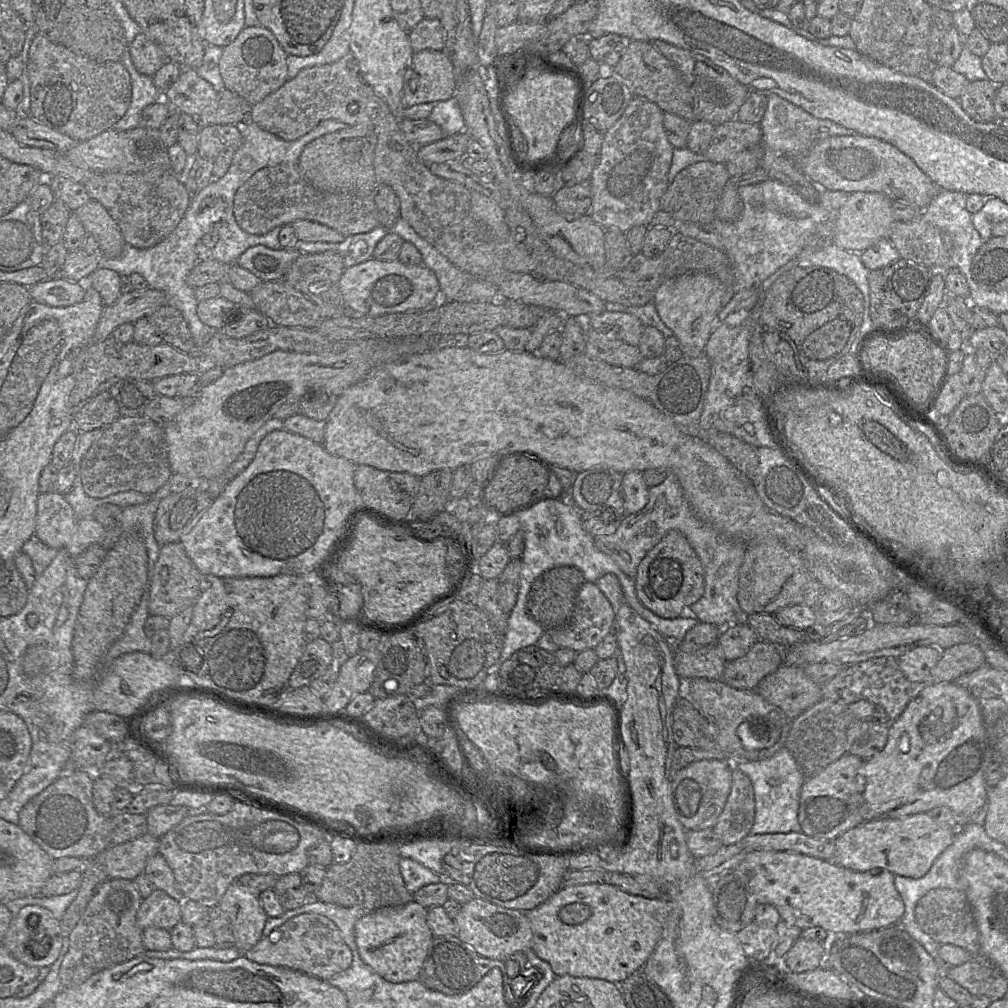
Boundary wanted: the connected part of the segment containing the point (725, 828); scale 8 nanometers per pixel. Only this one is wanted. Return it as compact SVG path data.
M732 769L731 790L713 832L723 846L741 841L750 834L755 818L754 790L750 778Z

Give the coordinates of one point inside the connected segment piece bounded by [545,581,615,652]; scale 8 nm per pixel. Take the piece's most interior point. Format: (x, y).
(593, 618)

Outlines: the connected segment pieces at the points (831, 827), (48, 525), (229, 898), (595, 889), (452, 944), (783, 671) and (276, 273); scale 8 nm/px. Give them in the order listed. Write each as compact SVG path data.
M845 754L816 776L805 780L798 810L802 833L814 839L835 840L864 822L861 807L864 804L865 778L860 775L864 761L858 756Z
M56 492L41 493L37 501L35 536L47 546L56 550L65 549L75 559L89 546L104 539L106 529L95 519L78 518L64 495Z
M234 881L223 895L219 906L230 921L234 947L244 955L263 938L263 929L268 919L259 894Z
M606 883L562 886L544 903L524 912L532 929L532 949L548 962L556 976L570 975L621 983L631 974L642 970L656 948L671 912L667 898L646 898L632 895Z
M457 935L433 937L418 980L427 988L447 995L463 994L473 988L492 968L500 969L500 960L478 955Z
M782 664L766 676L755 689L766 701L780 708L793 720L818 703L822 697L822 686L813 682L804 672L803 666Z
M256 245L240 255L236 263L257 276L261 281L283 280L292 263L303 252L298 249L270 249Z

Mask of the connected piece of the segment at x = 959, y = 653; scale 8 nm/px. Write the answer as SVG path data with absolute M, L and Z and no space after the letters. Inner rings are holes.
M973 643L956 644L941 651L941 658L931 671L930 683L954 682L963 674L972 672L986 664L983 651Z

